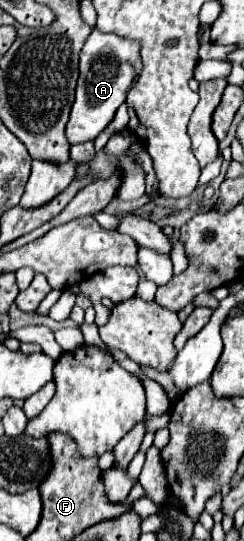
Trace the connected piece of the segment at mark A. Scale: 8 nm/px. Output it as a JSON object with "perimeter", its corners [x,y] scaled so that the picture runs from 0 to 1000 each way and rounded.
{"perimeter":[[[385,48],[328,96],[328,144],[311,159],[311,185],[270,233],[287,266],[393,259],[393,251],[459,226],[484,196],[516,185],[566,133],[582,133],[582,111],[566,104],[566,81],[492,67],[402,59]]]}

